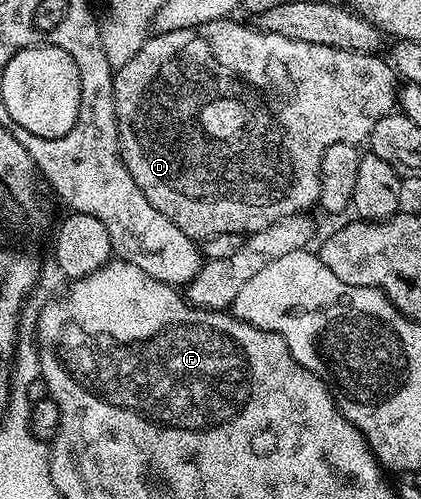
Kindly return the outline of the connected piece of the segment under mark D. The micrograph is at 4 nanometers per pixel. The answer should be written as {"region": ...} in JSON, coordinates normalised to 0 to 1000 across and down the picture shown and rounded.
{"region":[[[551,34],[511,38],[468,54],[413,58],[392,70],[378,66],[363,68],[337,90],[337,98],[328,98],[328,106],[318,106],[309,114],[309,122],[299,122],[299,130],[273,136],[266,152],[266,160],[271,162],[271,226],[276,228],[280,275],[285,277],[285,321],[299,331],[309,355],[318,355],[318,371],[328,371],[328,379],[337,379],[347,403],[356,403],[356,411],[366,411],[366,419],[375,419],[375,427],[385,427],[404,443],[413,443],[413,451],[423,451],[423,459],[432,459],[432,467],[442,467],[442,475],[451,475],[458,483],[504,479],[511,471],[570,471],[568,475],[587,475],[606,463],[632,459],[651,451],[656,443],[670,443],[691,431],[722,431],[732,427],[739,415],[748,417],[753,413],[760,395],[760,325],[765,323],[765,307],[774,299],[784,299],[784,291],[793,291],[796,287],[855,291],[862,279],[867,285],[881,273],[888,251],[898,251],[898,242],[907,242],[907,234],[933,228],[936,216],[945,206],[945,152],[931,140],[931,128],[922,124],[919,116],[905,114],[893,106],[862,110],[848,102],[793,98],[784,90],[736,90],[727,82],[689,82],[689,74],[670,74],[660,66],[620,62],[606,52],[599,52],[601,56],[587,54],[584,48],[558,46],[556,40],[558,36]]]}

